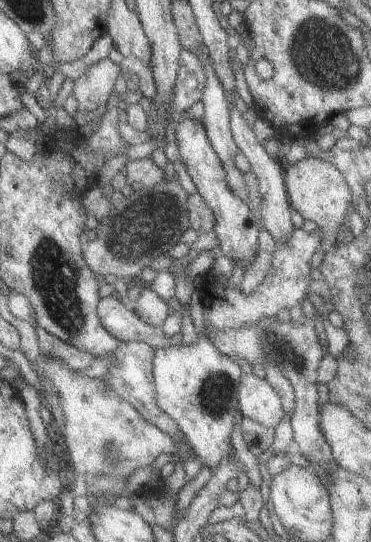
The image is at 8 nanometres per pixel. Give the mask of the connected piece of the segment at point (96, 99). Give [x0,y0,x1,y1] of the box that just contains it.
[72,57,120,113]

